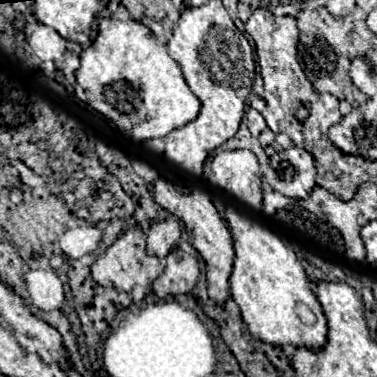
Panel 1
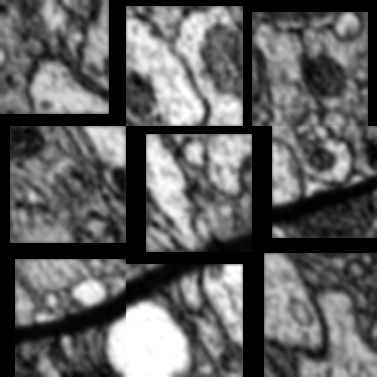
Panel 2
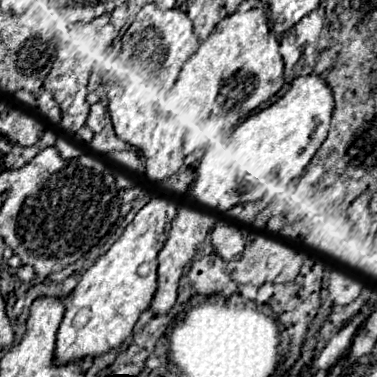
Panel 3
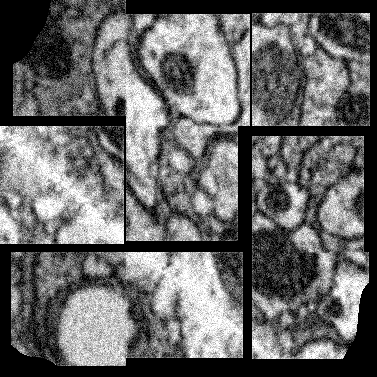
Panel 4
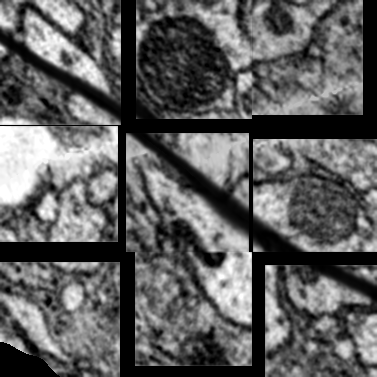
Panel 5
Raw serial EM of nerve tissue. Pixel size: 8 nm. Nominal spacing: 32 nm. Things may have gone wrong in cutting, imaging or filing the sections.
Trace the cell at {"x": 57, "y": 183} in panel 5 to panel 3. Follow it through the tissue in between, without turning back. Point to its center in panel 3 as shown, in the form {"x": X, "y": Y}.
{"x": 207, "y": 276}

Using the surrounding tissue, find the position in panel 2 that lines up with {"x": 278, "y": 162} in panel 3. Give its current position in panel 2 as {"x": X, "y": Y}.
{"x": 111, "y": 155}

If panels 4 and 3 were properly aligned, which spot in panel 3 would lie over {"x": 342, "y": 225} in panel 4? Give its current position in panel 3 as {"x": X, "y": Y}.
{"x": 17, "y": 133}

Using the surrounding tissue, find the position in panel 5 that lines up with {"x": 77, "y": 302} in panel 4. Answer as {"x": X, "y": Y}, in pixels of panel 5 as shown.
{"x": 6, "y": 197}

